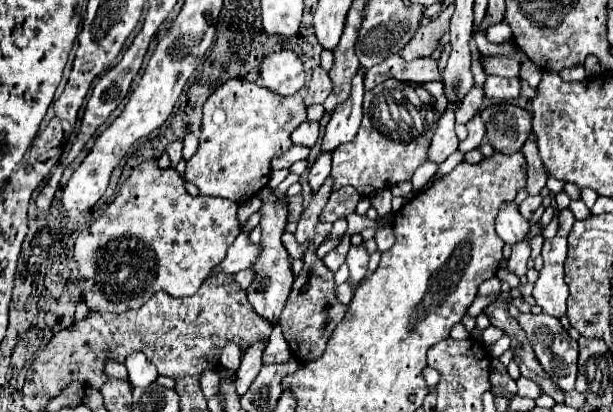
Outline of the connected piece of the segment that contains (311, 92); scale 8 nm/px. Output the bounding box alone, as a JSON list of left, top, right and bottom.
[304,66,332,106]

